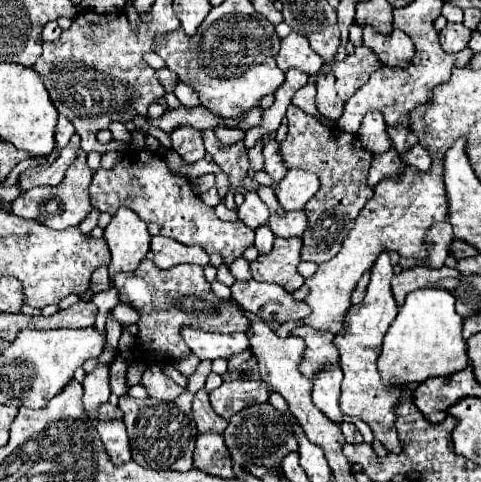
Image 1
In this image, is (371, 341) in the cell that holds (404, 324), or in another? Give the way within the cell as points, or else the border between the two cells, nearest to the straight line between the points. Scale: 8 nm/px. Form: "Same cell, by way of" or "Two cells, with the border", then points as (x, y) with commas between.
Two cells, with the border (399, 306), (398, 315), (394, 323), (383, 337), (381, 354), (377, 365), (385, 385), (399, 383), (416, 383), (417, 385)

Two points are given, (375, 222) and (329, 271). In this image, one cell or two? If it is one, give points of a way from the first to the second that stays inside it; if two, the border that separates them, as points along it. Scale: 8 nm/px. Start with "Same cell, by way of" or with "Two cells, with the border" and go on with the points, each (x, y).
Same cell, by way of (357, 251)

